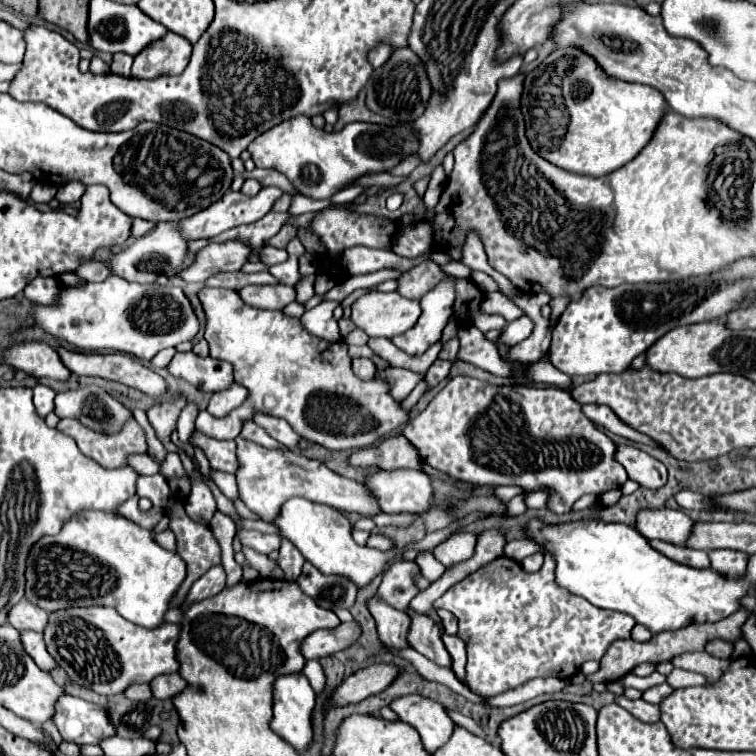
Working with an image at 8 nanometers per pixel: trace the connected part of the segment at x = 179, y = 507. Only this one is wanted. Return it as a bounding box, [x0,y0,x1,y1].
[169,499,221,607]

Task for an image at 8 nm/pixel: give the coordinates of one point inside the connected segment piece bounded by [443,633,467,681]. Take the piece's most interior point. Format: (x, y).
(456, 646)

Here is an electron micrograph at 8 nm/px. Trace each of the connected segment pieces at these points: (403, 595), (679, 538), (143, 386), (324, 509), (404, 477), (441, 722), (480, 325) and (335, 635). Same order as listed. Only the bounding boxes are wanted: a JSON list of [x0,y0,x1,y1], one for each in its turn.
[[379,561,421,611],[637,509,695,547],[59,349,167,397],[275,497,401,589],[367,471,437,515],[389,695,455,753],[451,279,507,331],[301,621,361,659]]

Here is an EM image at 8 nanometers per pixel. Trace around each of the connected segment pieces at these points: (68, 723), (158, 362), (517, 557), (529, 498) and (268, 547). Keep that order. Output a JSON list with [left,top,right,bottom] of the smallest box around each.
[[53,695,115,745],[151,349,175,367],[504,537,545,562],[525,491,547,509],[237,529,279,555]]

